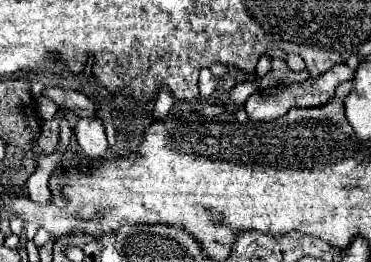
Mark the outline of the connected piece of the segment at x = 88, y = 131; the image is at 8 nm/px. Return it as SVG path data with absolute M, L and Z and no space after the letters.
M78 119L78 123L74 125L74 135L76 135L76 141L86 157L92 157L92 159L104 157L108 143L106 143L106 133L104 133L102 121Z

